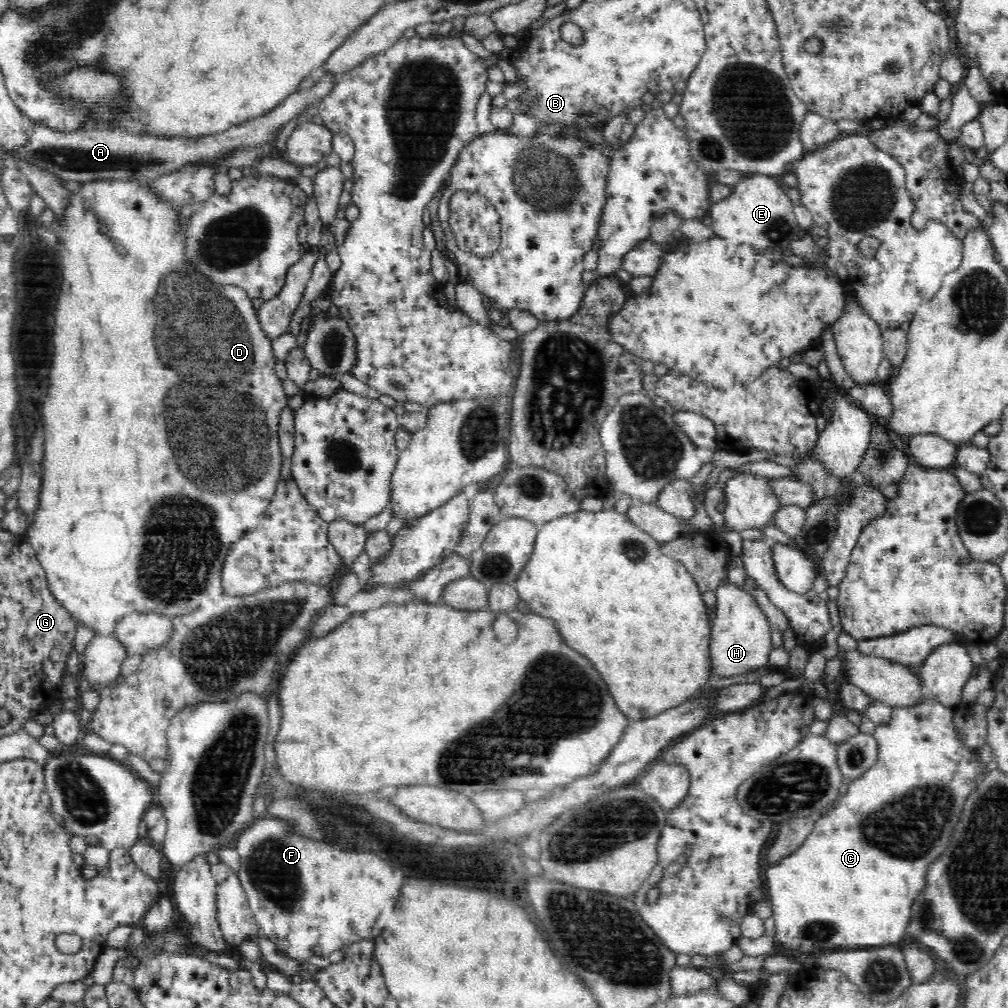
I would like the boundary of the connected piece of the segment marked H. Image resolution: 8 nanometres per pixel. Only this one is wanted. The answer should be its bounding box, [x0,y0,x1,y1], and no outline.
[711,583,772,677]

